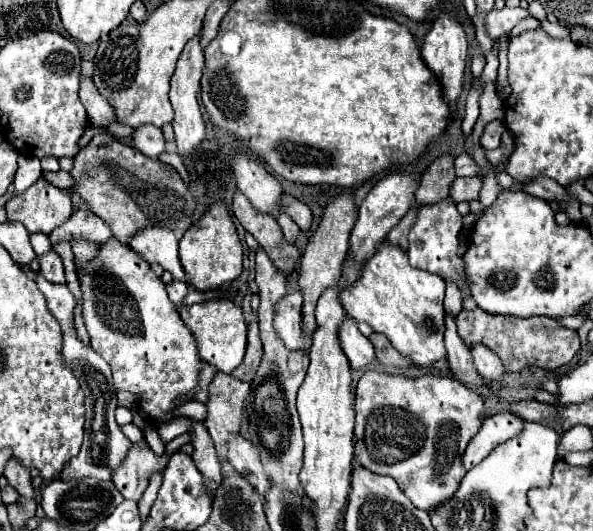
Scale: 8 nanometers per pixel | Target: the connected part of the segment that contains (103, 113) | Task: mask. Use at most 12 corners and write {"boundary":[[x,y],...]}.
{"boundary":[[80,73],[80,101],[92,125],[116,121],[94,81]]}

